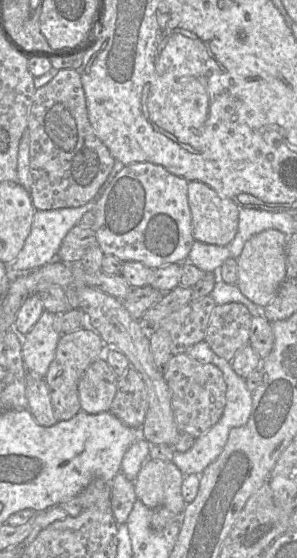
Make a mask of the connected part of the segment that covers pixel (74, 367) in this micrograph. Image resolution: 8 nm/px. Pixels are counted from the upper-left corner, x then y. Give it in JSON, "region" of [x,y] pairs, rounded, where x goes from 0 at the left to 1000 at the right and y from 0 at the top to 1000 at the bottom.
{"region":[[[263,590],[205,600],[185,640],[148,676],[185,744],[199,754],[232,753],[273,735],[263,706],[266,683],[306,651],[347,642],[357,627],[360,620],[316,591]]]}

